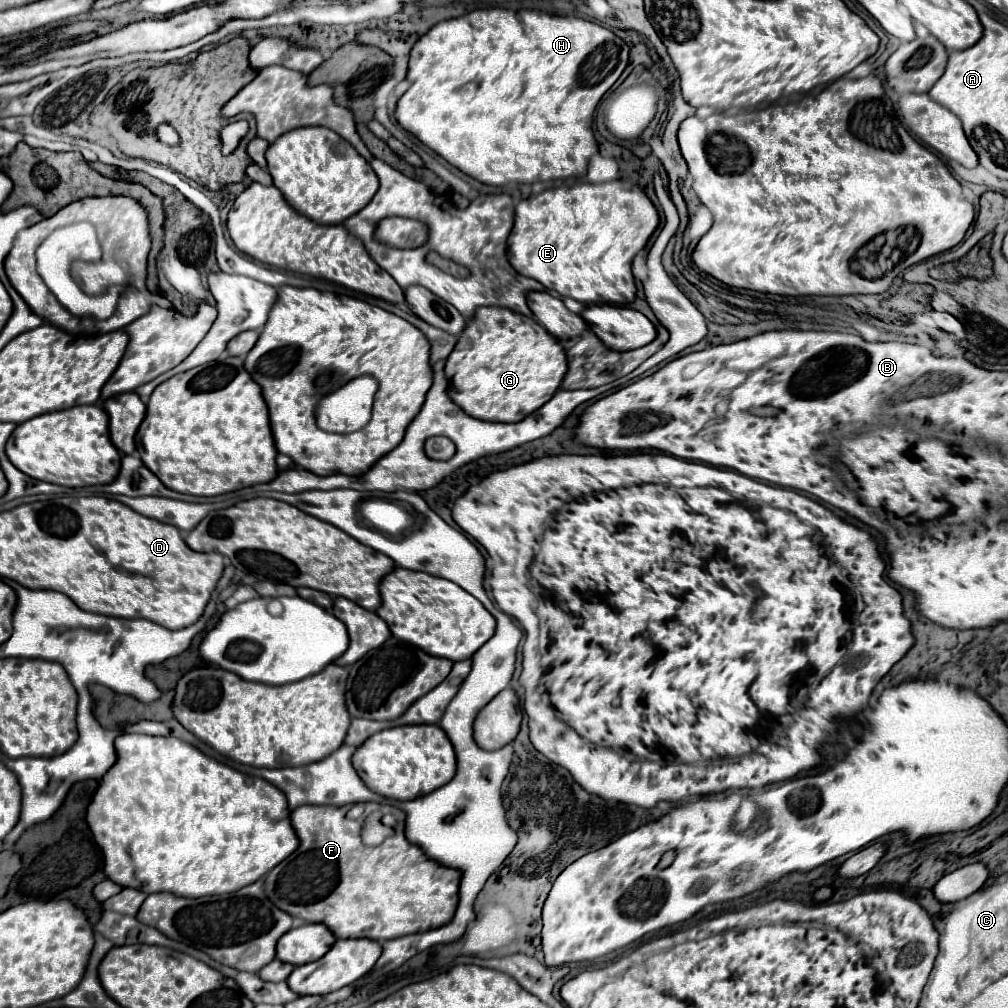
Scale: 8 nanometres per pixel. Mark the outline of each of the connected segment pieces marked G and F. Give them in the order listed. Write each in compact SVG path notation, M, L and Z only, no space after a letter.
M484 306L466 322L456 348L446 360L450 398L474 418L518 422L544 406L568 372L566 352L536 320L508 308Z
M298 806L292 810L290 820L296 836L300 838L300 846L268 872L264 892L270 902L304 922L326 924L336 938L370 938L384 942L448 924L458 904L460 872L440 866L438 862L426 858L418 846L410 844L404 836L404 824L400 818L392 836L378 846L366 846L360 838L362 820L346 818L348 810L350 806Z

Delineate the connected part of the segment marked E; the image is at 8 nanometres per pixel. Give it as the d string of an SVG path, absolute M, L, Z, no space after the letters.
M614 180L604 184L574 184L542 190L540 194L522 200L516 206L514 228L508 236L508 260L512 268L528 278L538 280L548 290L556 290L560 296L570 296L584 304L630 304L636 298L636 284L630 270L632 258L642 250L658 228L658 210L634 182Z

